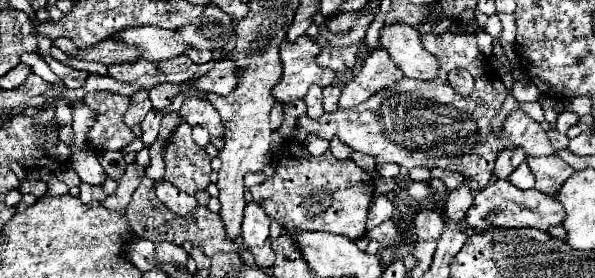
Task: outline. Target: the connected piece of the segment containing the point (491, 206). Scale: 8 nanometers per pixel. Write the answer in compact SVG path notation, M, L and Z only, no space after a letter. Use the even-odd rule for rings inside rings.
M494 180L490 186L484 190L476 192L474 204L466 212L464 224L468 228L476 228L478 232L490 228L490 226L500 226L500 228L538 228L538 230L548 230L552 226L562 226L564 222L564 208L558 200L554 200L548 194L542 194L538 190L520 190L508 180Z

